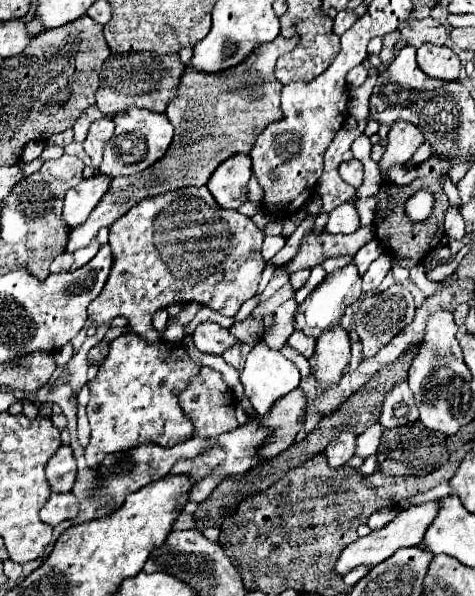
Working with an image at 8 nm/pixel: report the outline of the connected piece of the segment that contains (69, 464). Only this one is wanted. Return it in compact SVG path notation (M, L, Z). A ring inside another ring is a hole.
M63 445L47 463L47 481L51 491L61 491L61 485L73 485L77 475L77 461L71 447Z

